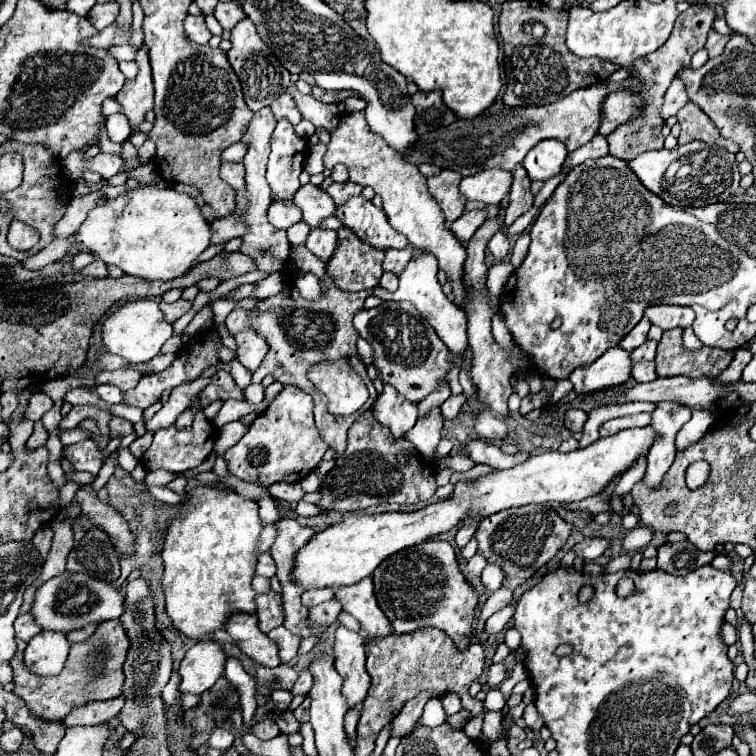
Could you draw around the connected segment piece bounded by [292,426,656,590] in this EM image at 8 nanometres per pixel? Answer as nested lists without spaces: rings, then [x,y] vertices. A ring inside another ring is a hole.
[[[630,428],[622,430],[608,438],[598,438],[588,448],[578,448],[574,452],[544,452],[538,456],[530,456],[526,462],[508,468],[494,470],[488,476],[476,480],[460,480],[454,486],[450,498],[428,504],[414,512],[384,512],[384,514],[352,514],[346,520],[328,526],[326,530],[312,536],[312,540],[298,552],[294,566],[294,582],[302,588],[320,588],[320,586],[348,586],[356,584],[362,578],[370,576],[380,562],[388,556],[418,546],[426,540],[432,540],[454,526],[458,526],[464,518],[472,516],[490,516],[500,510],[524,504],[572,504],[580,502],[588,496],[596,496],[612,478],[626,472],[636,458],[644,456],[656,434],[646,428]]]

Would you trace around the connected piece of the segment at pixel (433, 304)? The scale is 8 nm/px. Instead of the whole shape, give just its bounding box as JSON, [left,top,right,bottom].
[374,252,470,360]

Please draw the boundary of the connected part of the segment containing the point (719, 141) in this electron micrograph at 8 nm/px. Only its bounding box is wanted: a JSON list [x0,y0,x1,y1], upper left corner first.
[678,102,740,154]

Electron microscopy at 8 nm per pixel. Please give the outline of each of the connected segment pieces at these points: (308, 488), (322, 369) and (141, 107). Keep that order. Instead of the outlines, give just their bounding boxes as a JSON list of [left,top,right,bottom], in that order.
[[300,471,322,492],[310,358,368,414],[116,48,154,136]]

